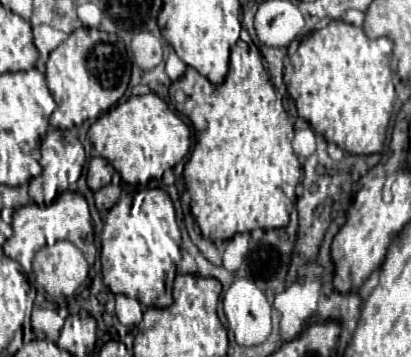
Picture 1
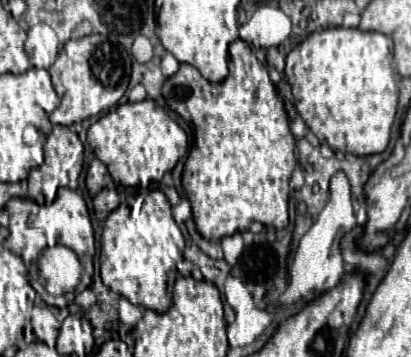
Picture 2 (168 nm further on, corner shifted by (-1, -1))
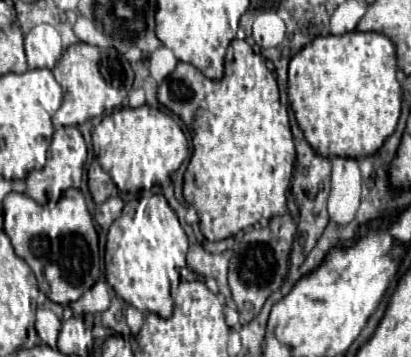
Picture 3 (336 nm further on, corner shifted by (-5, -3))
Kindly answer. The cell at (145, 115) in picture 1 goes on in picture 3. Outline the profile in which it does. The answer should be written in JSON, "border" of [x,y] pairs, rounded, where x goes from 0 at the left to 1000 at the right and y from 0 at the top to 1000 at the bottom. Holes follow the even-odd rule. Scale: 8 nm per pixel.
{"border":[[[363,294],[333,305],[304,300],[260,322],[226,361],[221,384],[246,468],[270,490],[270,501],[294,535],[372,535],[377,524],[387,524],[392,541],[406,546],[411,574],[426,591],[445,591],[445,580],[421,552],[421,529],[406,501],[460,440],[460,406],[440,356],[418,325],[401,322],[397,311]]]}

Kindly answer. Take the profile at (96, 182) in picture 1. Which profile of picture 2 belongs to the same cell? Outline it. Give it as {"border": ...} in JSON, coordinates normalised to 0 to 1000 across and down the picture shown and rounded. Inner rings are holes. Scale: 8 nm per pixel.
{"border":[[[226,445],[217,457],[217,473],[212,473],[212,529],[217,529],[217,546],[231,552],[246,529],[260,524],[260,507],[265,507],[260,468],[241,445]]]}

